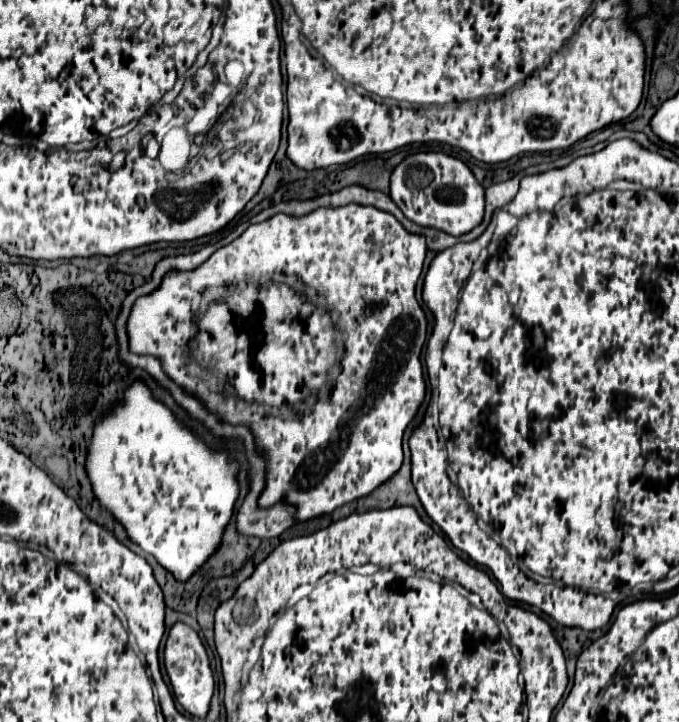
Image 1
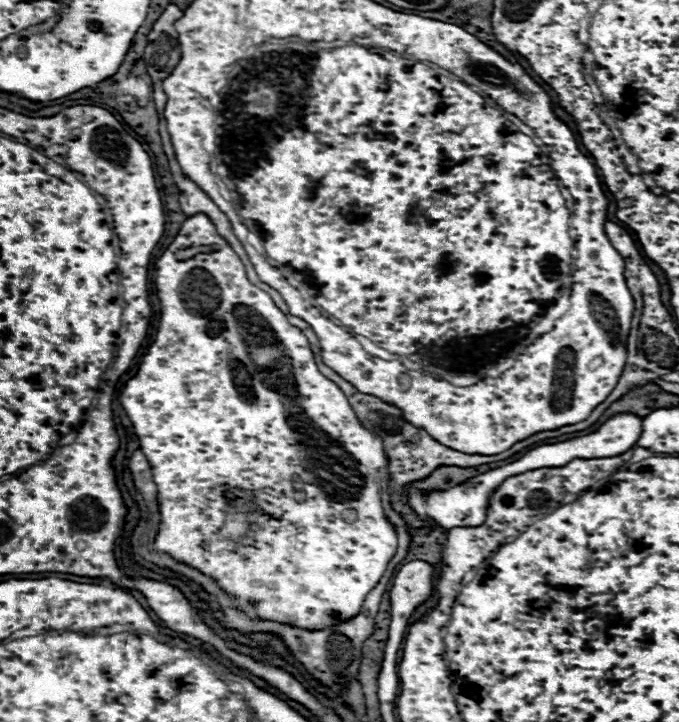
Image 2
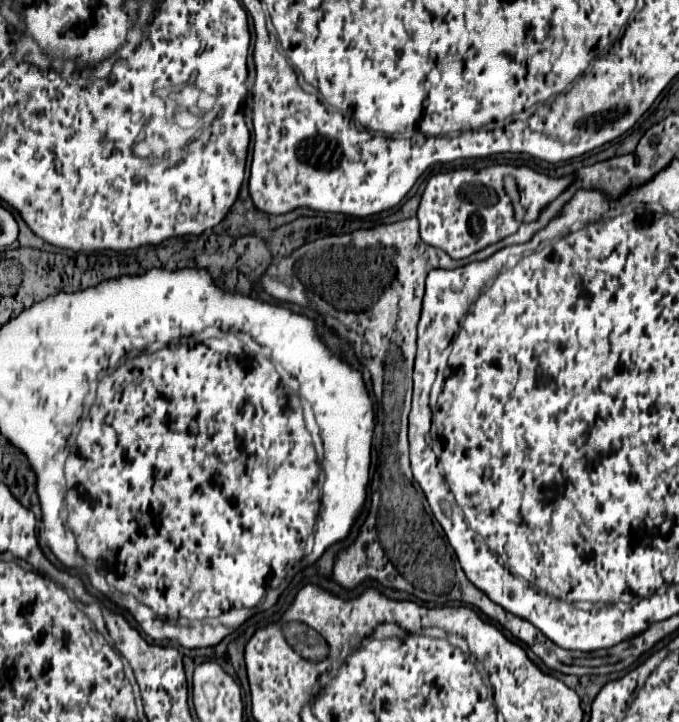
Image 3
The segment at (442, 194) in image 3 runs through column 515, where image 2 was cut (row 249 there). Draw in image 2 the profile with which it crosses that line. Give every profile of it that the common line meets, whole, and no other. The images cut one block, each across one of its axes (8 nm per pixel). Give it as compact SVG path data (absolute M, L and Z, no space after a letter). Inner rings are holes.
M196 214L184 220L174 242L156 260L154 283L162 304L160 326L157 326L155 339L138 368L138 374L128 380L120 394L120 404L124 406L126 414L134 424L136 436L140 438L140 448L152 464L152 479L158 489L156 501L160 517L154 521L149 543L151 551L211 576L214 579L212 582L215 582L215 592L220 594L220 601L228 599L233 606L242 608L244 614L253 617L256 615L259 621L280 623L291 619L299 623L302 629L312 629L314 626L332 627L337 622L350 621L362 608L366 594L382 578L398 546L396 532L384 518L380 486L376 484L378 470L382 466L382 444L378 436L368 432L358 422L342 390L318 372L306 336L298 328L288 324L288 320L276 308L268 292L260 290L248 280L244 264L230 248L230 244L218 234L216 226L212 224L212 220L208 220L208 216ZM190 246L196 246L198 252L186 260L178 260L176 252Z

